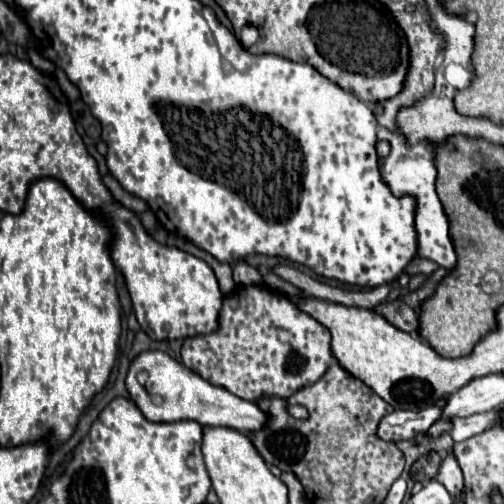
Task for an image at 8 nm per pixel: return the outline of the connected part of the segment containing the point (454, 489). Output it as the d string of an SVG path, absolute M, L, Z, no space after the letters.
M451 452L447 454L447 458L441 464L437 480L447 488L447 492L451 492L453 496L461 496L461 492L463 492L463 474L461 474L461 468L459 468L459 464L457 464L457 460Z

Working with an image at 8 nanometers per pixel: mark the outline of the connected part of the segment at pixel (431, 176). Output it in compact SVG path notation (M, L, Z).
M379 128L377 130L379 140L387 140L391 144L391 154L383 160L381 166L381 176L383 180L389 184L391 192L395 196L403 196L403 194L413 194L417 198L417 218L415 218L415 226L419 232L419 256L421 258L429 258L433 262L437 262L439 266L453 270L457 266L457 252L451 240L451 224L449 224L449 216L445 216L445 208L437 196L437 168L433 162L419 162L419 160L409 160L413 156L413 148L407 142L405 134L401 132L391 132L387 128Z

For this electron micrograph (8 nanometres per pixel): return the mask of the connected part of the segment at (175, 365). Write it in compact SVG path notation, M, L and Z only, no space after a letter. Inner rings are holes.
M159 350L143 352L135 358L135 362L129 368L127 374L127 390L131 394L131 400L139 406L143 416L151 422L179 422L179 420L195 420L203 426L225 426L239 432L251 432L259 430L265 424L265 414L257 408L257 404L247 402L243 398L237 398L235 394L227 392L225 388L213 386L207 380L203 380L193 370L185 368L177 360L173 360L169 354ZM147 372L147 382L139 384L137 374Z

